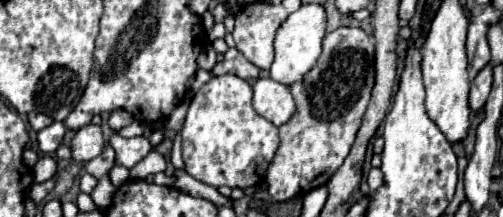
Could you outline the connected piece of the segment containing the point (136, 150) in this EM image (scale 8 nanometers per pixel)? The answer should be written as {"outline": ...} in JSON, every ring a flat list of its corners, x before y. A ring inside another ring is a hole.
{"outline":[[114,132,110,138,110,146,116,150,116,164,130,168,132,160,142,160,150,150,150,142,144,136,138,138,122,138]]}

